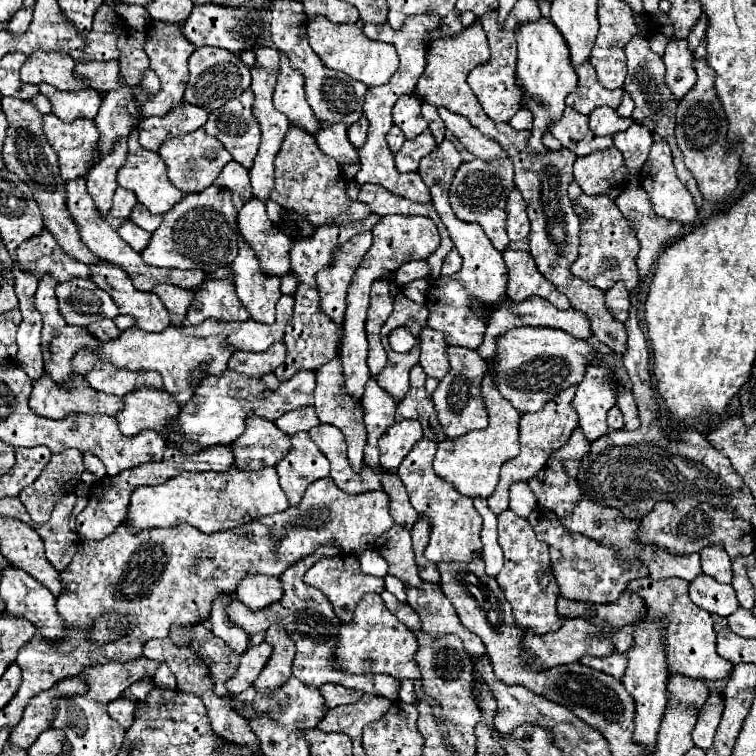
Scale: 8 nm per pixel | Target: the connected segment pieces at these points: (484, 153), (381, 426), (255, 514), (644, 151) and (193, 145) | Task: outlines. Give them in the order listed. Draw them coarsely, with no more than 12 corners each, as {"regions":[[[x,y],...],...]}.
{"regions":[[[447,108],[439,116],[475,158],[503,158],[495,140]],[[371,378],[361,400],[365,464],[379,468],[379,436],[397,402]],[[273,466],[179,472],[131,494],[127,528],[207,534],[289,506]],[[633,122],[613,136],[629,178],[645,164],[653,136]],[[199,128],[161,144],[171,184],[203,192],[233,160]]]}

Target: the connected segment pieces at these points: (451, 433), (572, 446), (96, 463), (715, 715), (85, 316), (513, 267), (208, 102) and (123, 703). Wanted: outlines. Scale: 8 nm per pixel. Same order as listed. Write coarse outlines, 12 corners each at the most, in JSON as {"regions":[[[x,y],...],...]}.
{"regions":[[[449,346],[451,370],[431,400],[445,436],[483,430],[487,364]],[[579,428],[569,442],[549,456],[577,476],[579,460],[589,452],[589,440]],[[85,456],[85,469],[100,480],[106,476],[99,458]],[[711,692],[693,730],[695,746],[711,748],[723,712],[721,692]],[[93,280],[57,284],[67,324],[89,326],[119,314]],[[505,250],[507,296],[541,296],[559,310],[565,294],[537,270],[529,252]],[[197,48],[185,100],[213,112],[251,84],[229,50]],[[117,698],[107,706],[127,730],[133,722],[133,700]]]}

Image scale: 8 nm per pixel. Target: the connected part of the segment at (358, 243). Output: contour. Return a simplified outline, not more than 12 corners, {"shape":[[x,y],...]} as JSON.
{"shape":[[359,234],[317,274],[321,308],[343,324],[347,290],[355,268],[371,246]]}

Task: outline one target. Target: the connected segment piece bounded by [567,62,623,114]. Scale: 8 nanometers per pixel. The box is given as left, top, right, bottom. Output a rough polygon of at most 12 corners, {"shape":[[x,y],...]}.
{"shape":[[591,64],[577,68],[579,86],[567,106],[589,114],[617,108],[623,90],[607,90]]}

